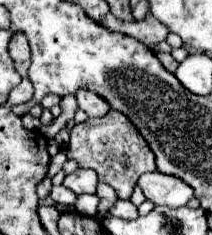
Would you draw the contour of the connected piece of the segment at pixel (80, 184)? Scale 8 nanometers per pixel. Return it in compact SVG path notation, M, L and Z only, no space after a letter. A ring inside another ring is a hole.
M77 169L73 173L69 173L63 179L63 185L67 189L71 189L73 193L81 195L81 193L95 193L97 189L97 175L93 175L93 171L89 169Z

